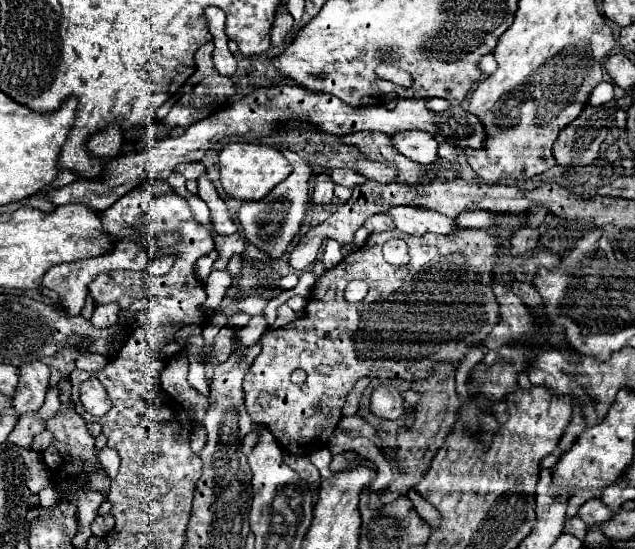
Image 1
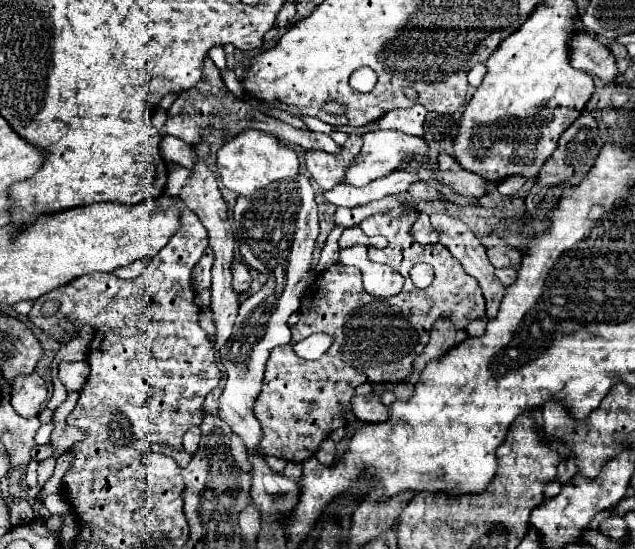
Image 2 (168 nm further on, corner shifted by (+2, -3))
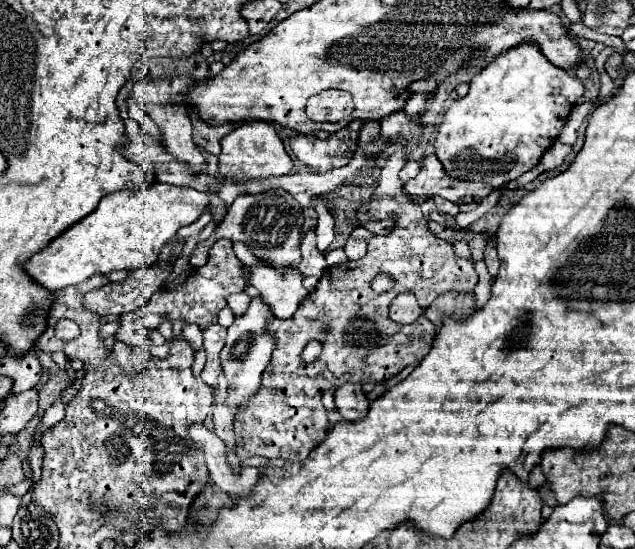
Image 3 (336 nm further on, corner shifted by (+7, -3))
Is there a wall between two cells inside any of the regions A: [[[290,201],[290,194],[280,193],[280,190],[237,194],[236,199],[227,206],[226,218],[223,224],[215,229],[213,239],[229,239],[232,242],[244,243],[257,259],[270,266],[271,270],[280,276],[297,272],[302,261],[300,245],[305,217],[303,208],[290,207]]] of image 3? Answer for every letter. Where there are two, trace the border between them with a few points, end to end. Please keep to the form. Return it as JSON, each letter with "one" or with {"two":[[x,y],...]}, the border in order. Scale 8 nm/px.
{"A":"one"}

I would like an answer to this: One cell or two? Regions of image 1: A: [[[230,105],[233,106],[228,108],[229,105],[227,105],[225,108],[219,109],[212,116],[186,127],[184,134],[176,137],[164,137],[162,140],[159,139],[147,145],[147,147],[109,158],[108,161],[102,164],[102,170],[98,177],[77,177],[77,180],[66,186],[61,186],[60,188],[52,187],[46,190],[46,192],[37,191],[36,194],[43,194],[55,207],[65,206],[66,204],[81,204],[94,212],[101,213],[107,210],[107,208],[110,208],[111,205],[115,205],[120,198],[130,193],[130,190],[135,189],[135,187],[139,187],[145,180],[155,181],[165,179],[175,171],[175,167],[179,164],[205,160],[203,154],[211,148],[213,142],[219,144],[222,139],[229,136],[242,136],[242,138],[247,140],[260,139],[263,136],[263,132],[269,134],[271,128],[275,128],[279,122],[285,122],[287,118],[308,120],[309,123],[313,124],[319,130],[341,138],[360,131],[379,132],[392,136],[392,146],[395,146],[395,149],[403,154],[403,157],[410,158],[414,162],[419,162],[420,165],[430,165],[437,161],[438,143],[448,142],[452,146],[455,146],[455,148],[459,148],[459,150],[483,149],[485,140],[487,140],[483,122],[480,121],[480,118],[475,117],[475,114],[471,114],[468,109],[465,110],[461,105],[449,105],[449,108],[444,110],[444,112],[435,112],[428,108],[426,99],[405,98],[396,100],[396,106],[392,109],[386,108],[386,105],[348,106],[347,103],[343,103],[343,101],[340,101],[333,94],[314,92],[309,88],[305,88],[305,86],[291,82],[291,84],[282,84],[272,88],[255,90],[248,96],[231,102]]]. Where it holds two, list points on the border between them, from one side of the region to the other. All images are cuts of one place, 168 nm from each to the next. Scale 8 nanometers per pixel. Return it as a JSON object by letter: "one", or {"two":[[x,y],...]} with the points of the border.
{"A":{"two":[[391,135],[399,130],[422,129],[430,133],[438,142]]}}

